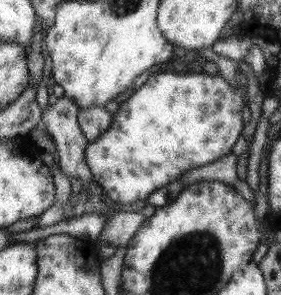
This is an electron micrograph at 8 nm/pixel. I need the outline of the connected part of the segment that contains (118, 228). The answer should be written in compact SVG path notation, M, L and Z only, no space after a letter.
M130 209L119 211L108 217L98 237L107 245L116 248L126 247L145 219L141 212L133 212Z

